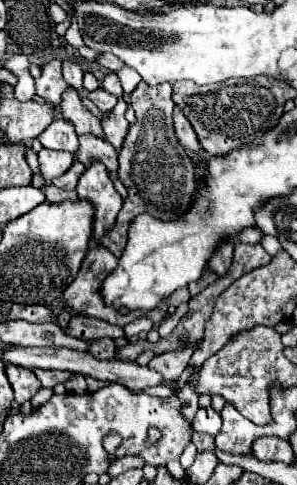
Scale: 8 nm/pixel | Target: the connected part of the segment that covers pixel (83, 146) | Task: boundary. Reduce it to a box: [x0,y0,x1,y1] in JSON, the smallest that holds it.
[77,134,117,172]

